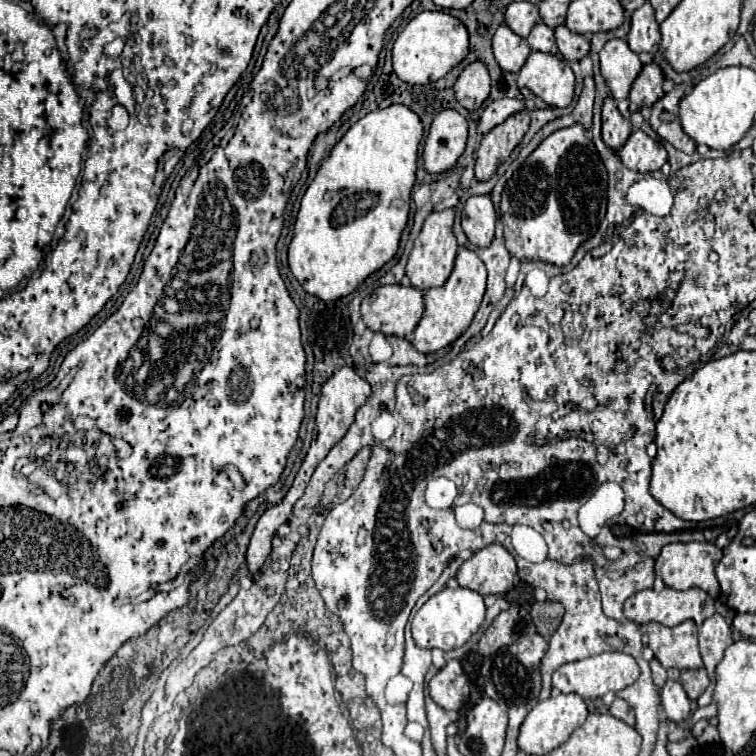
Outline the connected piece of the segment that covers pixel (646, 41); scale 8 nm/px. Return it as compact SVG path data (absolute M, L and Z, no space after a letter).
M645 2L631 16L631 28L627 34L629 48L637 54L649 52L659 44L659 40L661 40L661 32L659 32L659 24L655 20L655 10L649 2Z

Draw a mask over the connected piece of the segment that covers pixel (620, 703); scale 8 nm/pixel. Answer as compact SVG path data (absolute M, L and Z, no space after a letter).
M615 698L615 702L609 706L609 712L611 712L615 718L623 720L625 724L635 726L635 712L633 712L633 708L631 708L631 706L629 706L625 700Z

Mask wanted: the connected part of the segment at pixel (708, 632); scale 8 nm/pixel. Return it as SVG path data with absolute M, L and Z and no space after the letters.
M713 614L709 620L703 622L703 626L699 628L699 650L701 650L701 658L705 664L705 670L709 674L711 685L698 698L698 707L706 706L713 700L713 690L715 688L715 668L721 658L723 652L733 644L733 636L731 636L731 626L727 622L725 616L721 614Z

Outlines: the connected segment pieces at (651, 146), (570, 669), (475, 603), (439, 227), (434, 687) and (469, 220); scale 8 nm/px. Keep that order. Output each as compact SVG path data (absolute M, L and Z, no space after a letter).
M633 130L617 154L621 162L635 172L655 172L667 162L665 148L641 130Z
M603 652L597 656L589 656L577 662L569 662L563 664L561 668L557 668L553 672L553 686L561 692L573 692L579 694L581 698L599 698L607 692L619 692L627 686L631 686L639 676L639 666L633 660L633 656L625 654L625 652Z
M461 586L443 588L419 608L419 612L413 618L411 632L419 648L439 648L443 652L449 652L463 646L477 632L483 620L485 620L485 604L479 592Z
M447 208L443 212L431 212L423 222L423 228L415 240L415 246L407 262L407 276L411 280L411 286L427 290L433 286L441 286L449 278L457 254L457 240L453 236L453 216L455 216L453 208Z
M449 660L429 680L429 696L445 710L459 710L469 696L469 680L457 660Z
M471 196L463 206L461 226L465 236L475 246L489 246L495 232L495 208L491 204L491 198L485 196Z

